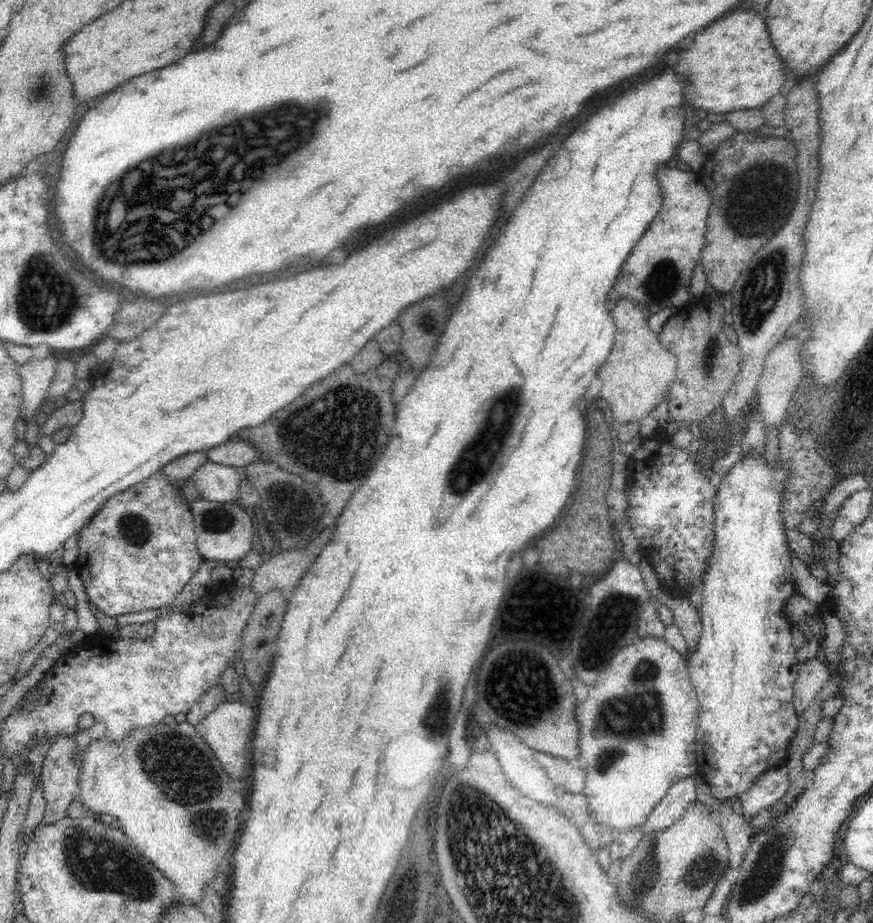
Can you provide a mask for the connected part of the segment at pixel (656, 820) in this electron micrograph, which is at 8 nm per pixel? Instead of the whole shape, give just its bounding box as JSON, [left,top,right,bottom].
[643,775,697,835]

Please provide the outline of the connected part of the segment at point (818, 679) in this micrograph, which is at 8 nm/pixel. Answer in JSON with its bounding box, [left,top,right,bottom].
[792,658,832,717]

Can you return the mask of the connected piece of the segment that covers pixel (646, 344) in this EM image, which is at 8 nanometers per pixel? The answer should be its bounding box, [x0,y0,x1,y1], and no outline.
[598,301,678,424]

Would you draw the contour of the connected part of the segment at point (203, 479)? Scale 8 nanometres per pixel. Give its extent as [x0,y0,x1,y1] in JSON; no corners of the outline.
[193,461,243,503]

